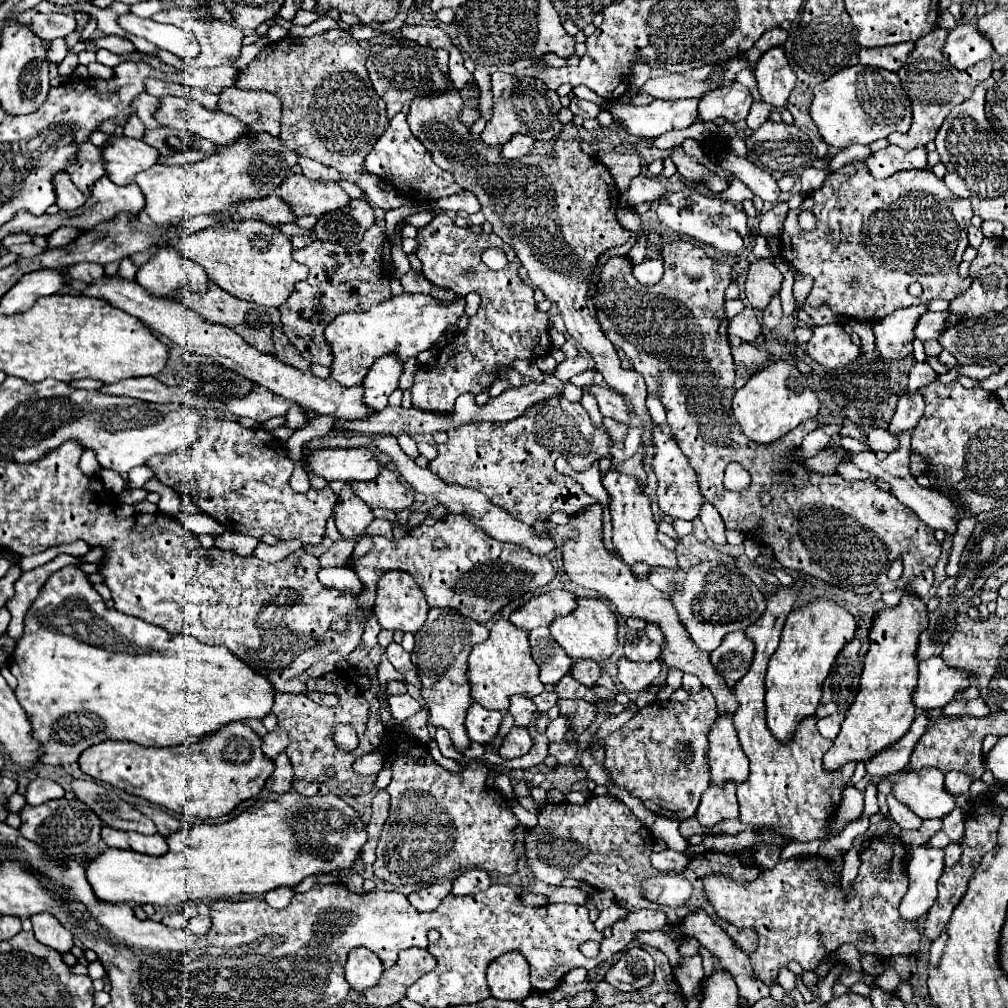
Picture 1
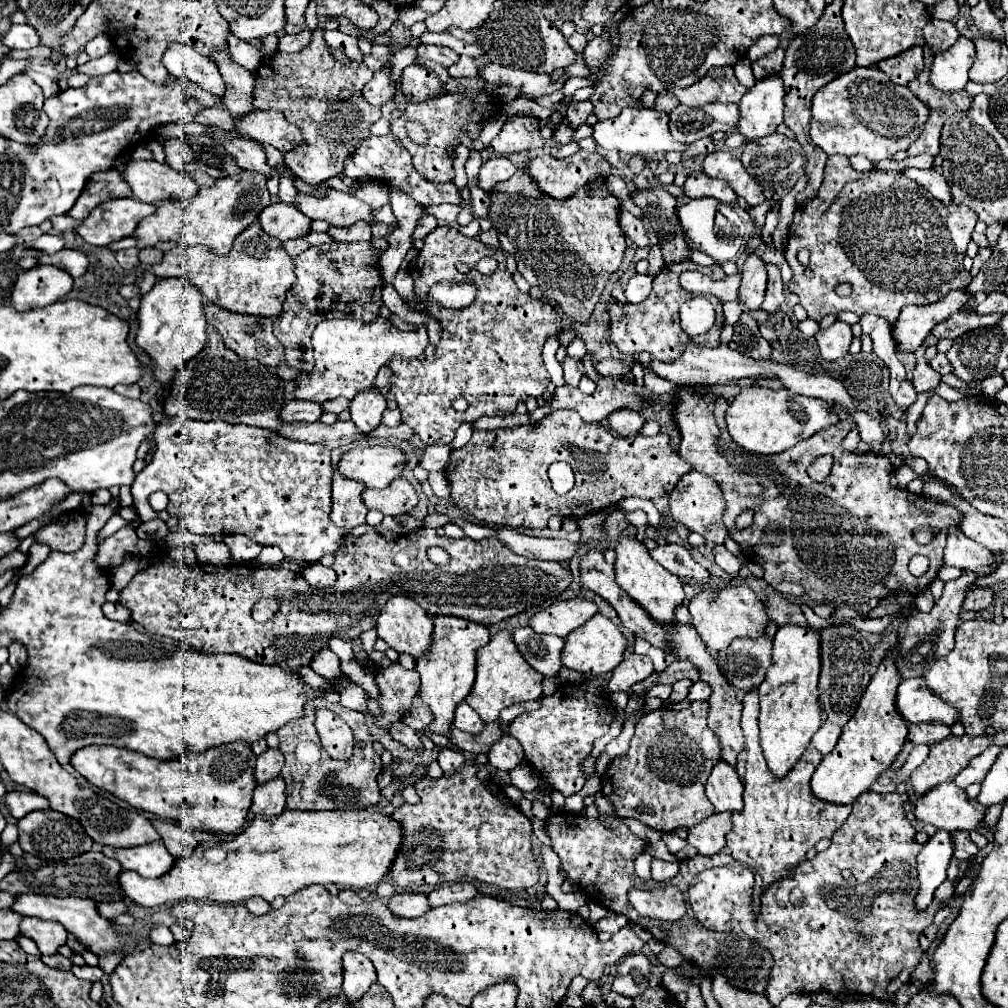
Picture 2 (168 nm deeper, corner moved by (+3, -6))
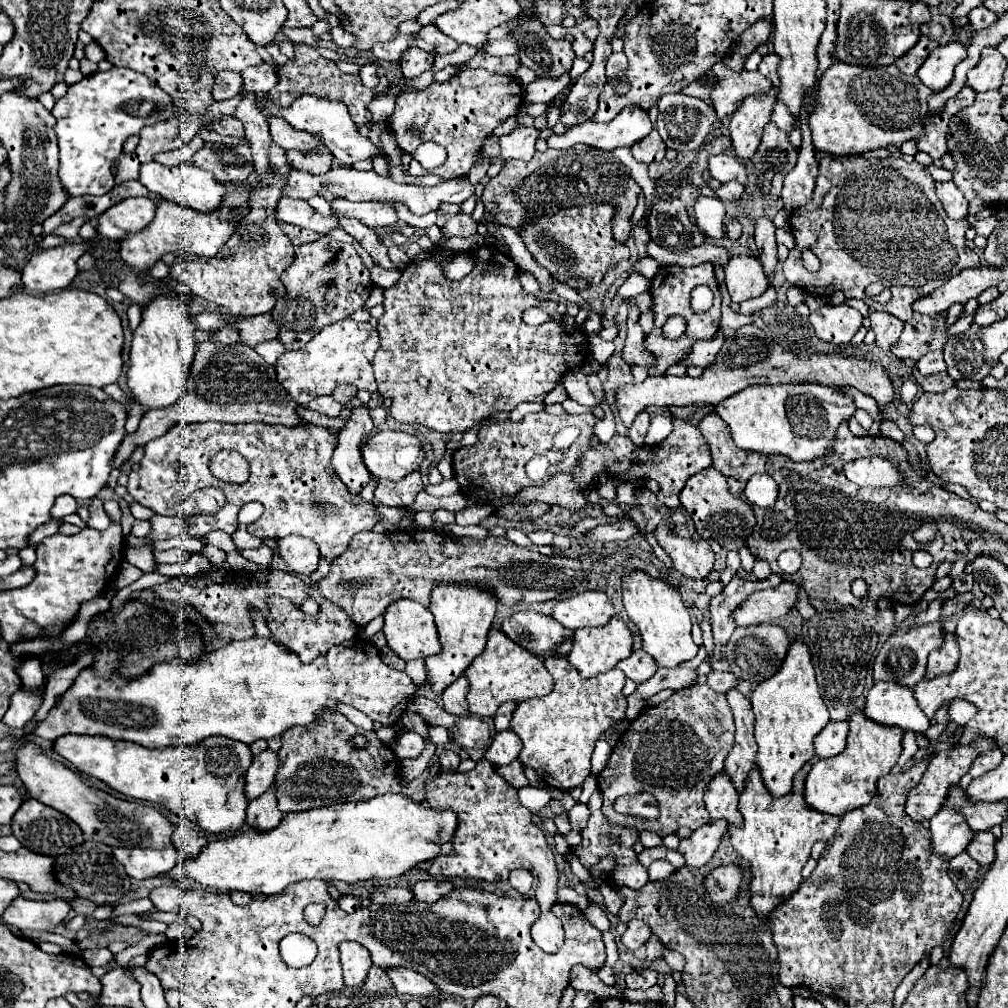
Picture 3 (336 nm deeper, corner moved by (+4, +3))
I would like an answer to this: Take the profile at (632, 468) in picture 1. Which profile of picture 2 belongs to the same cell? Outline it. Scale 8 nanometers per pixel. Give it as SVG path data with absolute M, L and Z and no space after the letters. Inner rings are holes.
M562 408L542 418L540 426L536 428L516 426L516 428L502 428L492 432L484 432L484 430L474 432L474 436L464 448L450 452L446 478L450 484L452 502L466 516L472 516L488 526L504 526L514 530L544 530L548 526L548 518L552 516L582 518L590 512L602 511L612 504L618 504L620 500L630 496L654 500L664 494L670 494L676 482L692 470L694 470L692 464L680 458L678 450L672 446L666 434L658 434L652 438L646 436L622 438L616 436L606 424L602 422L588 424L574 410ZM556 460L568 462L576 476L574 488L564 496L558 496L548 480L548 466Z

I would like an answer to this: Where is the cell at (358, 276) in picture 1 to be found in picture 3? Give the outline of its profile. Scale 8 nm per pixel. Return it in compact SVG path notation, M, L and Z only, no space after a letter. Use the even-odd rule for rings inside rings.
M321 237L313 243L297 247L291 267L281 275L285 295L277 301L271 315L279 325L279 341L287 351L299 351L321 331L325 321L339 321L353 315L367 301L373 281L369 269L363 265L355 247L349 243L337 243L329 237Z

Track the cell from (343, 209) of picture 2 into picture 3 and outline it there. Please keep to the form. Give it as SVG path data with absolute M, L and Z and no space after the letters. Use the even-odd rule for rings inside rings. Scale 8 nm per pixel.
M335 199L331 201L333 213L339 217L355 217L363 221L367 227L389 227L397 221L397 213L391 205L379 203L379 201L367 201L367 203L353 203L347 199Z

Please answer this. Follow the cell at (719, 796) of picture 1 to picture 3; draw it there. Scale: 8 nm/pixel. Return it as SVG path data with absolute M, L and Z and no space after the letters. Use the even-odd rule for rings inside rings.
M711 821L699 827L697 831L693 831L691 837L681 839L679 851L683 851L687 865L691 867L705 865L717 851L725 833L727 833L727 825L723 825L723 821Z

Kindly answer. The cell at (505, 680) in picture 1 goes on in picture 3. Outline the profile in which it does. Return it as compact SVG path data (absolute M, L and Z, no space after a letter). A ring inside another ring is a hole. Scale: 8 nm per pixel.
M499 629L489 631L485 651L481 653L481 657L477 655L473 659L471 667L467 667L465 671L465 677L469 681L469 693L467 693L469 713L481 717L493 717L503 701L527 701L533 697L543 697L553 689L553 679L545 669L543 661L531 655L527 649L515 645Z

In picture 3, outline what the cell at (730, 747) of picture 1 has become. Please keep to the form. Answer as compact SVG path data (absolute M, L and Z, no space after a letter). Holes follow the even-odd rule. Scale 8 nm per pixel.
M717 773L705 789L705 805L711 815L711 821L725 819L729 825L741 823L741 813L737 809L737 789L731 785L727 773Z

